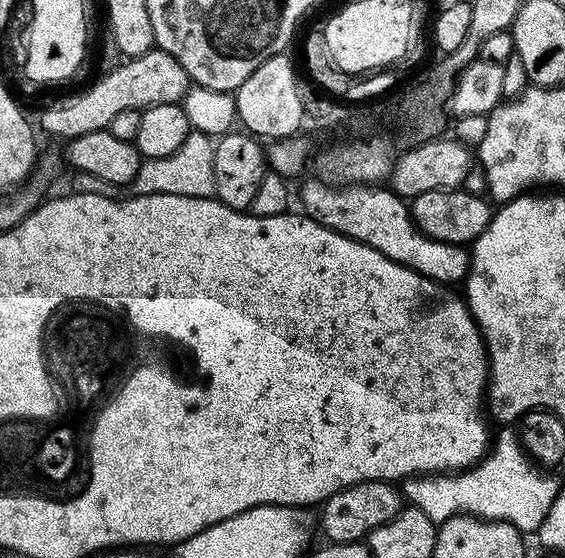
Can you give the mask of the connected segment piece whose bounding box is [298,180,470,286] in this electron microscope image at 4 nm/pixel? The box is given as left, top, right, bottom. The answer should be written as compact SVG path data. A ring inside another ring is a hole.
M308 180L298 188L298 204L302 207L303 215L312 220L316 220L324 228L333 228L338 234L348 236L352 240L362 242L374 250L378 250L386 258L422 274L426 278L435 280L437 284L445 286L456 286L456 284L465 279L468 275L468 266L470 263L470 252L465 245L451 244L450 242L438 242L430 238L422 229L417 228L412 221L412 213L405 197L396 195L395 192L384 186L365 186L351 182L332 182L336 184L327 184L324 180Z

